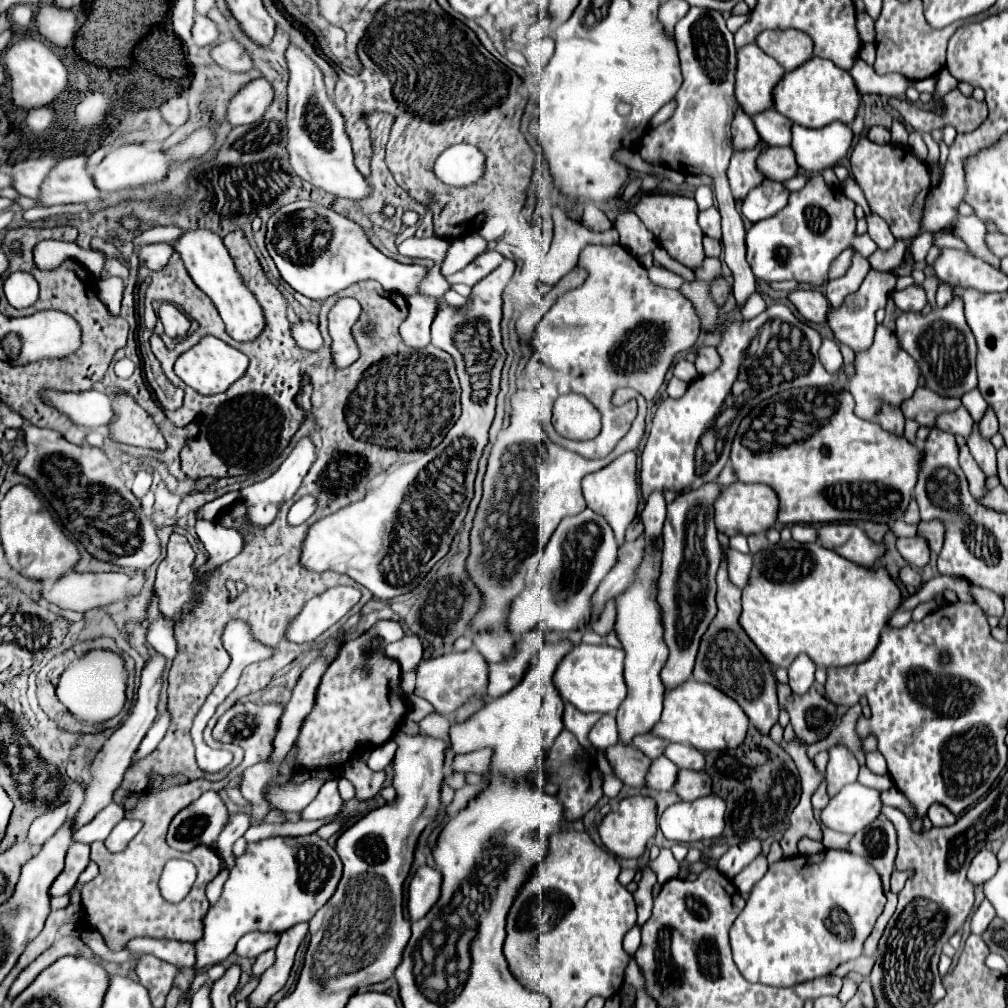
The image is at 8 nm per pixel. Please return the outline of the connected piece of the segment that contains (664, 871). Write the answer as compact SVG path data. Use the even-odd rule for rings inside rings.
M662 848L660 856L656 860L652 860L652 862L648 862L648 866L654 868L660 878L664 878L662 882L666 882L668 878L678 876L678 870L680 870L680 864L674 860L674 856L672 856L672 852L668 848ZM662 856L666 856L666 860L662 860Z

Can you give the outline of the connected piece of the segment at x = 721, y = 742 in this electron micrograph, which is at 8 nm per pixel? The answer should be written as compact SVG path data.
M690 678L664 696L662 718L652 732L666 742L690 744L700 752L712 752L724 748L738 748L744 742L748 728L748 716L744 716L744 710L732 698L724 696L724 692L712 688L710 684L700 684Z

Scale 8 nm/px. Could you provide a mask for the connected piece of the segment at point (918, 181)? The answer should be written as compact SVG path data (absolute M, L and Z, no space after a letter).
M860 138L852 152L852 176L862 188L870 210L886 220L890 232L898 240L908 240L908 248L904 254L904 262L912 264L912 240L918 236L924 218L924 204L930 192L930 168L926 162L918 160L906 146L894 144L874 144L868 138Z

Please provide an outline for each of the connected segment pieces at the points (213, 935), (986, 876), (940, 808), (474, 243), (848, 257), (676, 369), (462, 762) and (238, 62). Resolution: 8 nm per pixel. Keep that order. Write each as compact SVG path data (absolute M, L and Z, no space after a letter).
M296 836L296 838L268 838L256 844L248 844L244 856L238 856L236 866L230 870L230 878L224 884L222 896L212 904L204 916L204 936L196 942L196 968L206 968L226 960L236 942L248 932L286 932L298 922L308 922L334 894L342 878L342 860L336 850L320 836Z
M984 848L984 850L980 850L980 852L974 856L974 860L972 860L970 868L968 868L968 880L970 880L974 886L984 884L984 882L988 882L988 880L996 874L996 868L998 868L996 854Z
M932 804L928 810L928 818L934 826L952 826L956 822L956 816L944 804Z
M470 234L464 238L456 238L450 244L448 256L444 258L440 272L442 276L452 276L464 266L468 266L476 256L480 256L486 250L486 240L480 234Z
M847 248L844 250L830 266L828 273L828 280L833 280L843 276L852 263L852 258L854 256L854 250Z
M680 360L677 362L673 367L673 374L676 378L680 378L680 380L688 382L688 384L698 376L696 366L689 360Z
M482 748L470 754L462 754L454 758L456 772L474 772L474 774L488 774L492 760L492 748Z
M234 40L214 46L210 54L212 54L214 62L218 66L226 68L226 70L232 70L232 72L248 72L248 70L252 70L252 58L248 58L244 46L234 42Z

